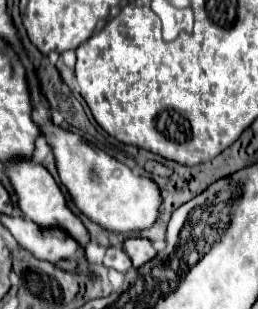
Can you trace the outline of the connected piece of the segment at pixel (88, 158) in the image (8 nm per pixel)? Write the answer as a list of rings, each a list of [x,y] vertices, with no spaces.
[[[26,68],[26,80],[32,96],[32,120],[46,136],[46,142],[52,146],[60,182],[68,188],[74,206],[108,232],[140,232],[152,228],[158,220],[162,204],[162,194],[154,180],[134,174],[126,164],[100,150],[96,144],[84,140],[80,134],[56,126],[42,102],[42,92],[34,68]]]

